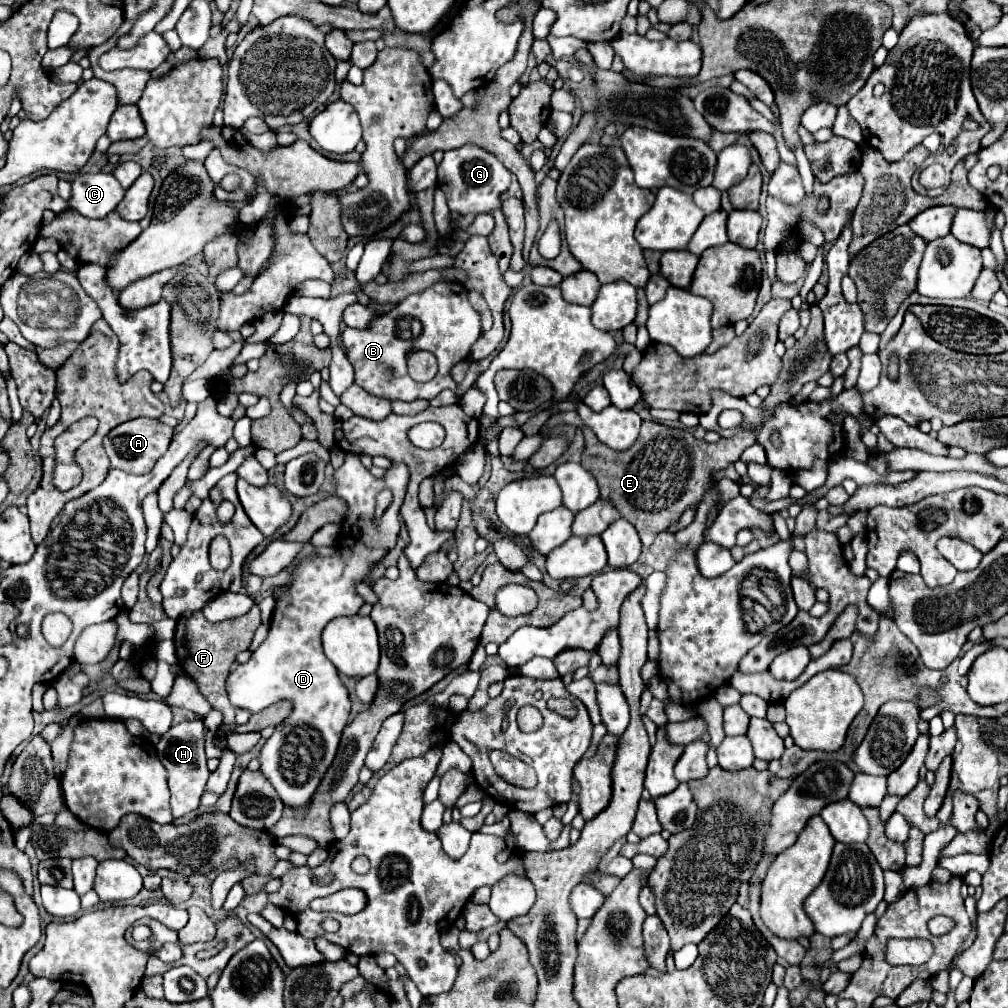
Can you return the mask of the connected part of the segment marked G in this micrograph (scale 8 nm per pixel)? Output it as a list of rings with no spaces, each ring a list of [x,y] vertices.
[[[472,144],[444,152],[444,160],[438,164],[438,184],[448,196],[448,208],[458,214],[480,214],[498,208],[502,204],[500,194],[510,186],[510,176],[512,174],[502,166],[500,160],[496,160],[494,154]]]

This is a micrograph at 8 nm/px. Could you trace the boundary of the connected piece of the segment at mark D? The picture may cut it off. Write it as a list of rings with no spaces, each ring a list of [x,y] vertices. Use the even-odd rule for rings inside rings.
[[[346,454],[344,464],[336,468],[332,476],[336,496],[348,506],[348,514],[338,536],[338,552],[332,556],[306,556],[294,566],[292,580],[276,596],[266,640],[246,664],[236,666],[226,682],[232,706],[246,709],[252,714],[280,700],[292,702],[292,714],[274,728],[274,738],[266,740],[258,756],[262,762],[262,774],[272,782],[282,802],[292,808],[304,808],[310,802],[314,790],[336,756],[342,730],[350,716],[348,690],[342,684],[334,664],[330,664],[322,652],[322,630],[336,616],[358,614],[360,606],[364,604],[362,596],[356,592],[356,584],[364,582],[372,568],[382,564],[386,554],[396,546],[400,532],[400,506],[410,482],[410,470],[406,464],[392,464],[384,478],[374,478],[370,470],[362,466],[356,454]],[[384,486],[392,490],[394,500],[382,518],[376,520],[376,494]]]

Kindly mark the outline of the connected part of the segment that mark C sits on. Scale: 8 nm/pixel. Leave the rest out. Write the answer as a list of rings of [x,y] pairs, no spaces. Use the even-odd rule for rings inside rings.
[[[108,172],[78,174],[72,182],[72,196],[68,204],[86,218],[104,218],[116,210],[124,194],[126,190]]]

